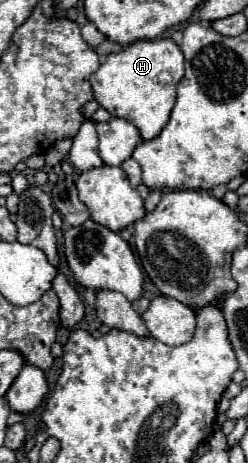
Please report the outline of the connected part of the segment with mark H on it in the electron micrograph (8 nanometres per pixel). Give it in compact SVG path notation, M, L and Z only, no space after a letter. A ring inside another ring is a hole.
M171 38L137 40L121 52L111 52L89 82L95 100L111 114L133 122L143 140L155 138L169 120L175 106L175 90L183 78L183 52Z

